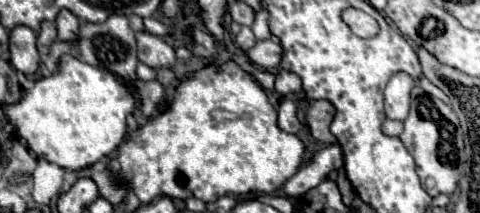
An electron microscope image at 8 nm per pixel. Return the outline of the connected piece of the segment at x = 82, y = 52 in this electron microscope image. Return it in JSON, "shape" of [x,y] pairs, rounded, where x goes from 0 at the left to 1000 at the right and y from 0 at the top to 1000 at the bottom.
{"shape":[[[229,75],[213,113],[175,103],[158,188],[150,188],[150,197],[125,197],[125,188],[108,197],[104,254],[92,282],[92,310],[100,319],[100,338],[117,329],[121,282],[125,282],[129,254],[150,254],[163,282],[171,282],[171,291],[179,291],[188,310],[200,310],[204,329],[225,329],[225,338],[233,338],[242,357],[254,357],[254,366],[267,366],[267,376],[283,376],[283,347],[279,347],[283,300],[288,300],[283,188],[279,188],[279,150],[275,150],[263,75]]]}

